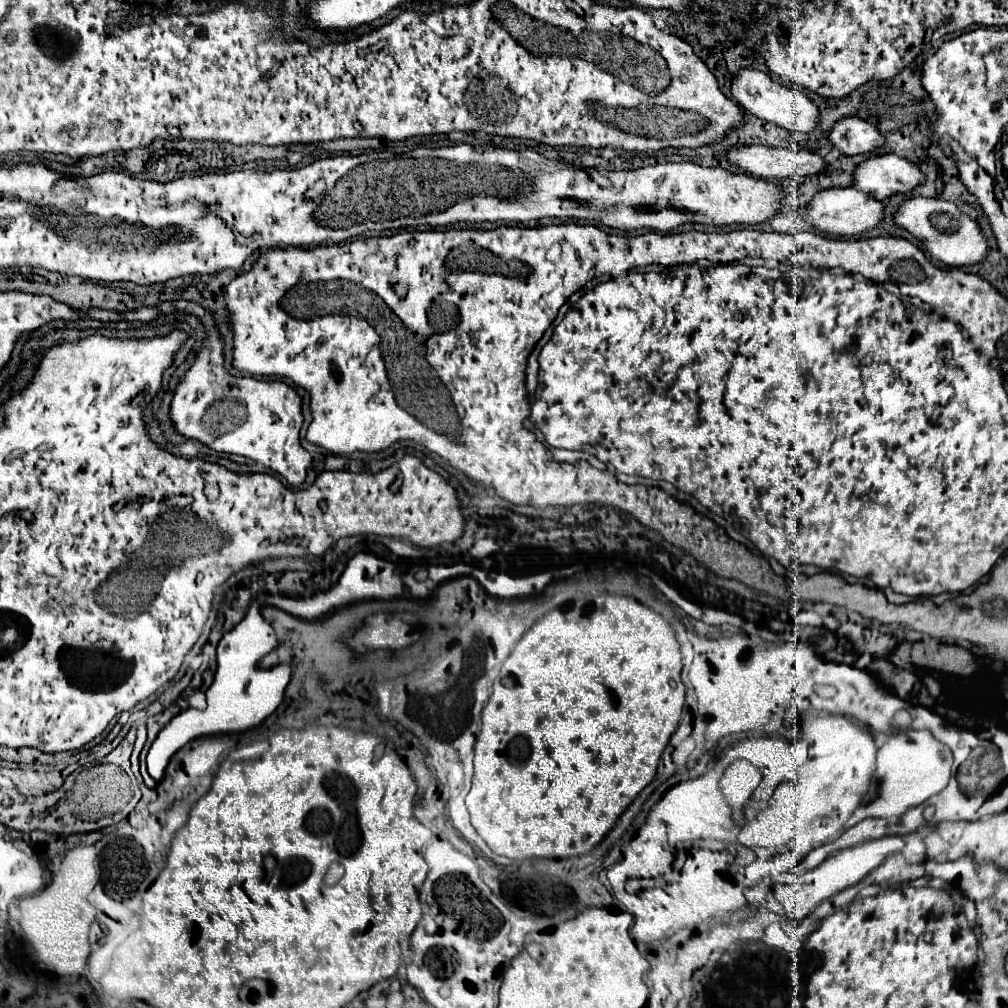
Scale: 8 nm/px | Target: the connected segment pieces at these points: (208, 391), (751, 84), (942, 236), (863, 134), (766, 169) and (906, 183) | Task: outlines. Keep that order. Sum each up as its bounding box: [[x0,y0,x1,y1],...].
[[169,304,311,486],[733,68,819,132],[895,198,991,266],[829,118,883,154],[729,146,827,178],[853,154,925,200]]

